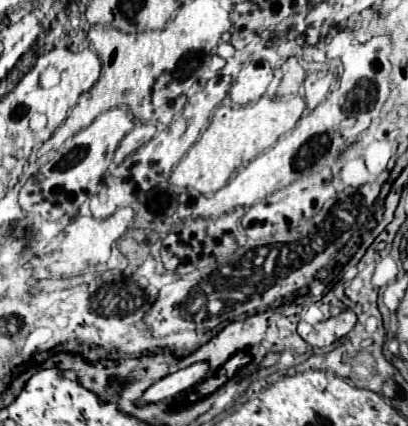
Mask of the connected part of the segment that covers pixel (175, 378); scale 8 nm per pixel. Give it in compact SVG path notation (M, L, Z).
M198 362L192 364L184 370L178 370L174 374L164 376L162 380L158 380L154 386L150 386L136 402L136 406L146 406L146 404L156 404L162 400L170 400L176 398L178 394L190 390L196 382L200 382L208 372L208 364L206 362Z

